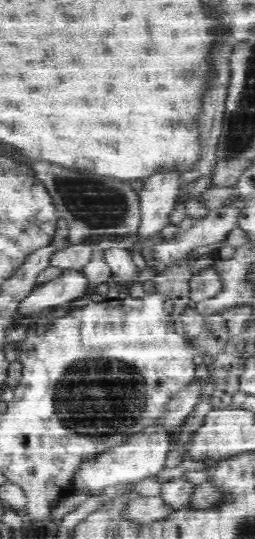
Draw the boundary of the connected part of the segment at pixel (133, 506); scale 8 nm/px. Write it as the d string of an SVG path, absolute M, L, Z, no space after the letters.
M149 495L139 496L127 500L126 513L135 522L149 523L155 520L165 519L169 515L175 515L178 509L167 504L165 496Z

